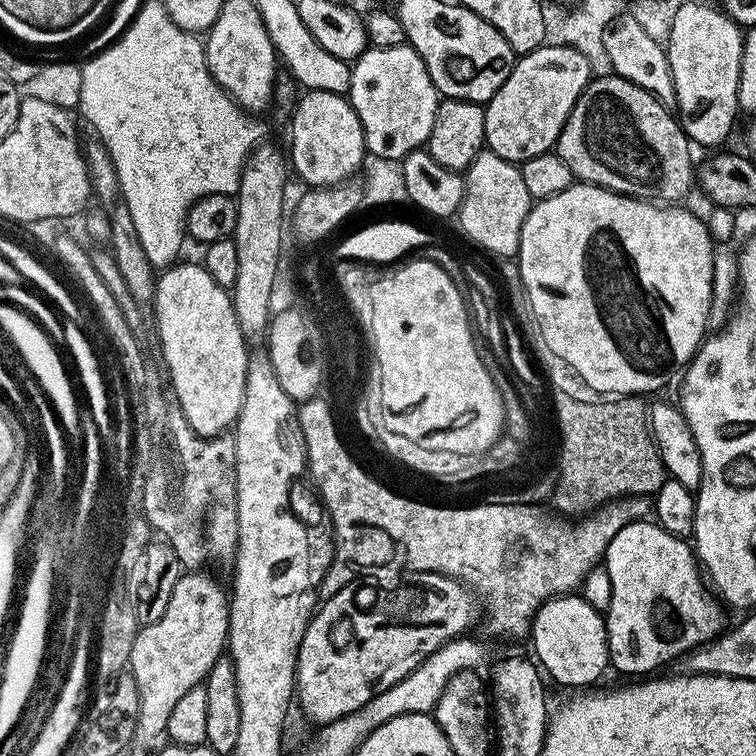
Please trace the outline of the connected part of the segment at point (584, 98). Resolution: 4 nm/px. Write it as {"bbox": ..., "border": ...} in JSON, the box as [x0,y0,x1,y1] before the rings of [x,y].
{"bbox":[555,74,694,202],"border":[[[615,74],[608,76],[597,75],[588,81],[588,85],[584,87],[584,93],[578,98],[578,102],[574,106],[574,110],[570,110],[570,118],[566,122],[566,126],[562,130],[562,134],[556,139],[555,153],[562,158],[562,162],[566,162],[566,166],[570,166],[573,177],[577,181],[585,184],[597,184],[599,188],[609,188],[611,192],[621,192],[623,196],[635,196],[643,198],[649,202],[680,202],[684,195],[691,188],[694,188],[694,164],[692,168],[692,152],[690,141],[684,134],[680,121],[675,115],[672,116],[667,112],[669,110],[663,103],[656,99],[651,93],[647,92],[642,86],[635,85],[634,82],[628,81],[624,77]]]}

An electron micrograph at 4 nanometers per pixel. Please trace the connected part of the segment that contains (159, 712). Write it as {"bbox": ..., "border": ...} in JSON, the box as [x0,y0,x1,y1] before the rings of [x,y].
{"bbox":[127,574,230,748],"border":[[[184,574],[181,575],[180,581],[174,586],[174,594],[170,598],[170,602],[166,606],[166,614],[162,614],[162,618],[157,620],[155,624],[146,624],[139,629],[140,633],[137,636],[131,637],[132,649],[129,652],[127,667],[133,678],[137,680],[137,690],[139,692],[138,707],[140,706],[140,713],[136,716],[136,744],[140,748],[148,748],[155,742],[159,736],[163,737],[168,731],[168,723],[170,722],[170,713],[174,710],[174,706],[178,706],[182,696],[189,692],[191,688],[201,687],[208,678],[208,673],[211,668],[215,666],[217,660],[222,656],[228,643],[228,610],[230,607],[229,597],[211,580],[210,577],[204,576],[208,574]]]}

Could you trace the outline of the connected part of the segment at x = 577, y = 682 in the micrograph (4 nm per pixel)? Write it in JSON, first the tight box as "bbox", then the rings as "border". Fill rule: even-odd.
{"bbox":[531,595,609,688],"border":[[[583,595],[558,596],[542,605],[532,620],[531,640],[539,667],[560,684],[580,688],[583,684],[594,683],[604,671],[609,671],[608,626],[605,617]]]}

